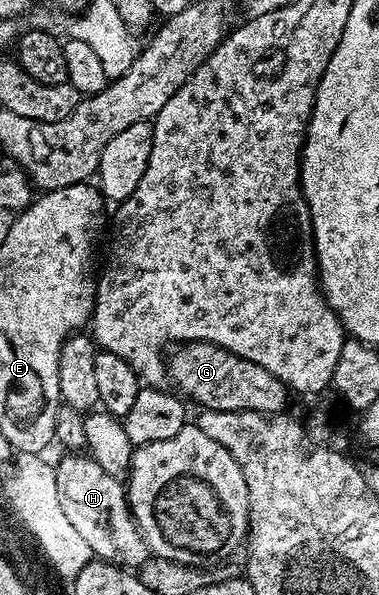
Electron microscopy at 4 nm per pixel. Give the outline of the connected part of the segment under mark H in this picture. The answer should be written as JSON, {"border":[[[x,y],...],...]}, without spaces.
{"border":[[[82,454],[63,456],[56,464],[56,476],[66,518],[88,543],[88,548],[99,561],[125,567],[126,554],[146,551],[149,541],[141,535],[135,518],[132,517],[123,481],[102,471],[101,466],[91,457]]]}

